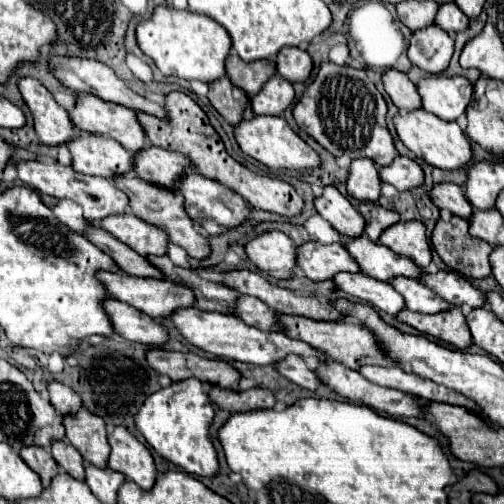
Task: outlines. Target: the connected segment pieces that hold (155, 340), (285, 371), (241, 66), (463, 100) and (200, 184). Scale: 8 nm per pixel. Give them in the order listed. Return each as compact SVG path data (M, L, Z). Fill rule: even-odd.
M115 298L105 300L105 312L109 312L109 318L113 320L113 328L117 328L117 334L139 344L147 346L163 346L169 340L169 332L163 324L155 322L153 318L145 316L137 308L119 302Z
M289 356L289 360L275 364L275 368L291 382L299 384L301 388L307 388L311 392L315 392L321 386L321 380L317 378L317 374L313 370L307 368L305 360L301 360L299 356Z
M229 54L225 60L225 72L229 80L247 92L247 96L255 96L263 88L263 84L275 74L273 60L257 60L257 62L243 62L237 54Z
M429 74L417 82L423 108L443 120L457 120L471 100L471 82L465 76Z
M189 172L189 176L185 176L185 180L181 180L181 184L177 184L177 190L185 196L185 208L187 208L189 216L195 222L199 222L211 236L219 236L227 228L237 228L249 220L251 206L247 204L247 200L241 198L237 192L229 190L227 186L219 184L217 180L205 178L197 172L195 174Z

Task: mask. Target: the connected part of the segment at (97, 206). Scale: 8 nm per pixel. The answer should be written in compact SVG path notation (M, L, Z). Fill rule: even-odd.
M53 160L53 162L21 162L21 164L17 164L17 174L27 186L39 190L41 194L53 196L57 200L69 198L69 200L81 204L89 224L95 224L111 214L125 214L129 208L127 194L121 192L111 180L101 180L95 176L81 176L73 168L61 166L57 160Z

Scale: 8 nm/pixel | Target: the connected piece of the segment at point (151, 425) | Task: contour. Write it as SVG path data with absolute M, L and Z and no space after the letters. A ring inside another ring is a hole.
M189 378L151 394L149 400L145 400L141 406L141 412L137 412L135 424L137 430L145 436L147 444L155 448L155 452L159 452L165 460L177 464L189 474L213 478L219 474L217 450L209 438L213 418L213 402L209 400L205 386L197 378Z

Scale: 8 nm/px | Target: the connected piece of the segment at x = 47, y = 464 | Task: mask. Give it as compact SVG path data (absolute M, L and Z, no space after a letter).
M25 446L21 448L21 458L25 464L41 478L43 486L49 486L49 480L59 472L57 462L53 460L51 452L47 448L37 448L37 446Z

